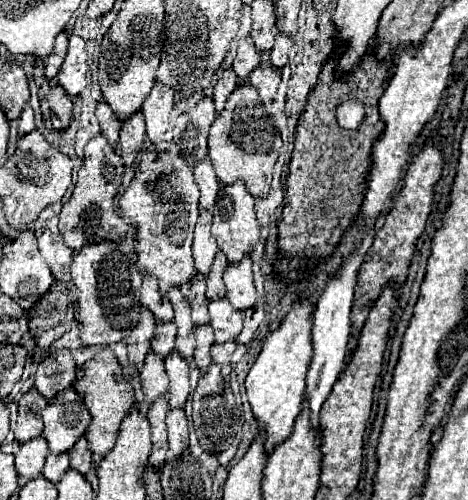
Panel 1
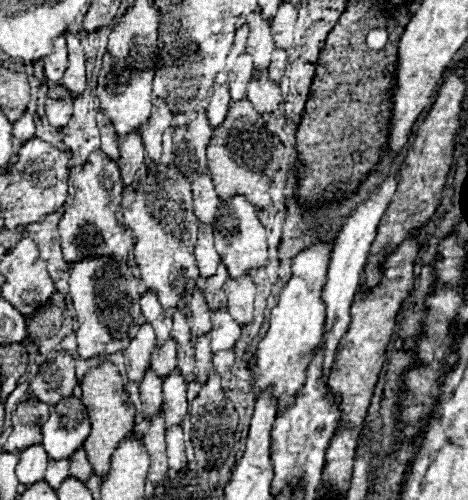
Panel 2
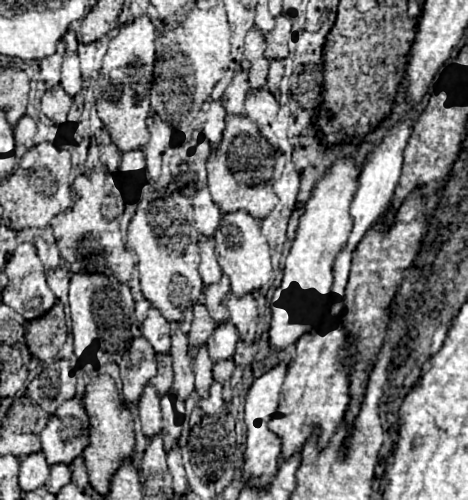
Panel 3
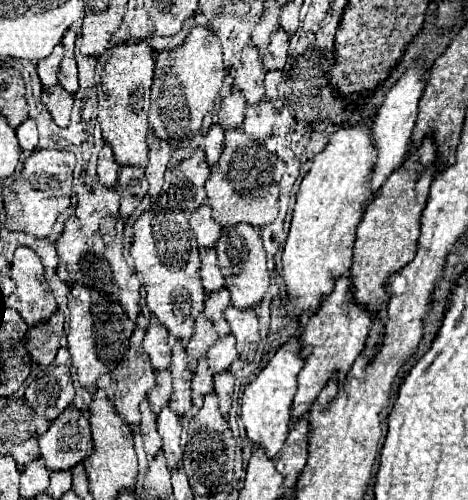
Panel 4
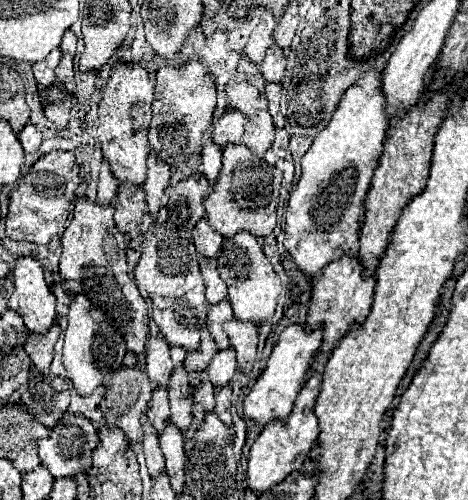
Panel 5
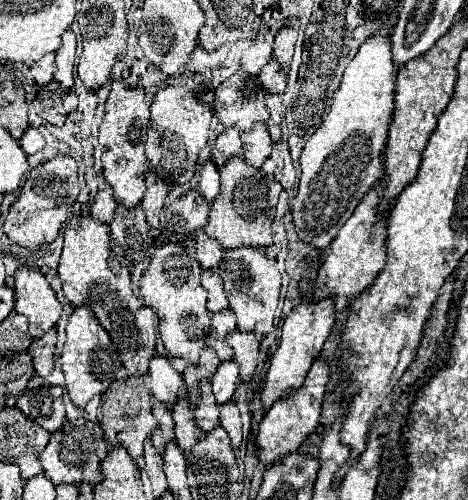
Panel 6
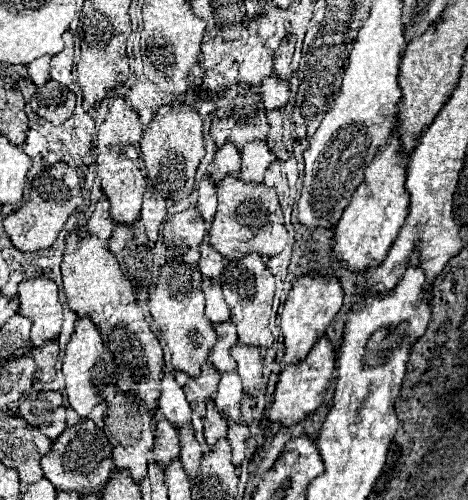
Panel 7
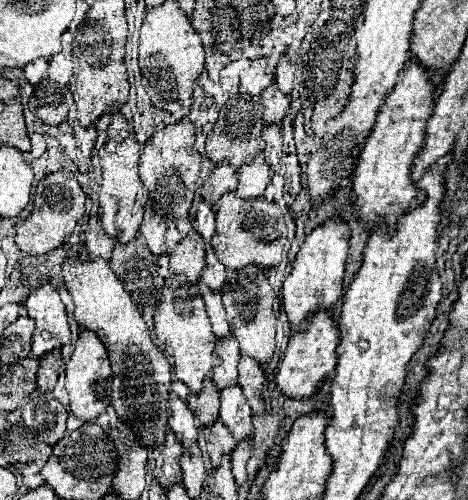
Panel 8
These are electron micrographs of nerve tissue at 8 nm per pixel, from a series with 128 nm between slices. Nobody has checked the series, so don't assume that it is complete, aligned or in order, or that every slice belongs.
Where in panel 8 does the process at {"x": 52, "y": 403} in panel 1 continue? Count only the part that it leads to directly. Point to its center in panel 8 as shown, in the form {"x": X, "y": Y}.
{"x": 82, "y": 468}

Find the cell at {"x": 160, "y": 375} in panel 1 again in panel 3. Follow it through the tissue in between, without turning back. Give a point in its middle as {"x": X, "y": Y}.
{"x": 150, "y": 405}

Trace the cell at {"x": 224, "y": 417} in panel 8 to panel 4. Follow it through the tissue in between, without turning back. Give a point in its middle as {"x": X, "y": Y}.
{"x": 223, "y": 352}

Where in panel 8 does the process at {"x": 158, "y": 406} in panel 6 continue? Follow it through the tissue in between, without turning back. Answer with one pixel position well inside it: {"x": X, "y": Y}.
{"x": 166, "y": 461}

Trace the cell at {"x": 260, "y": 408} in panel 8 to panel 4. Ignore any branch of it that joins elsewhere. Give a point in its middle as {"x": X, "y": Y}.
{"x": 244, "y": 325}

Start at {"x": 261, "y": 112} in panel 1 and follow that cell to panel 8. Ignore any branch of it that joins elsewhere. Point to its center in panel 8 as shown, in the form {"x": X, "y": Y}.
{"x": 249, "y": 231}

